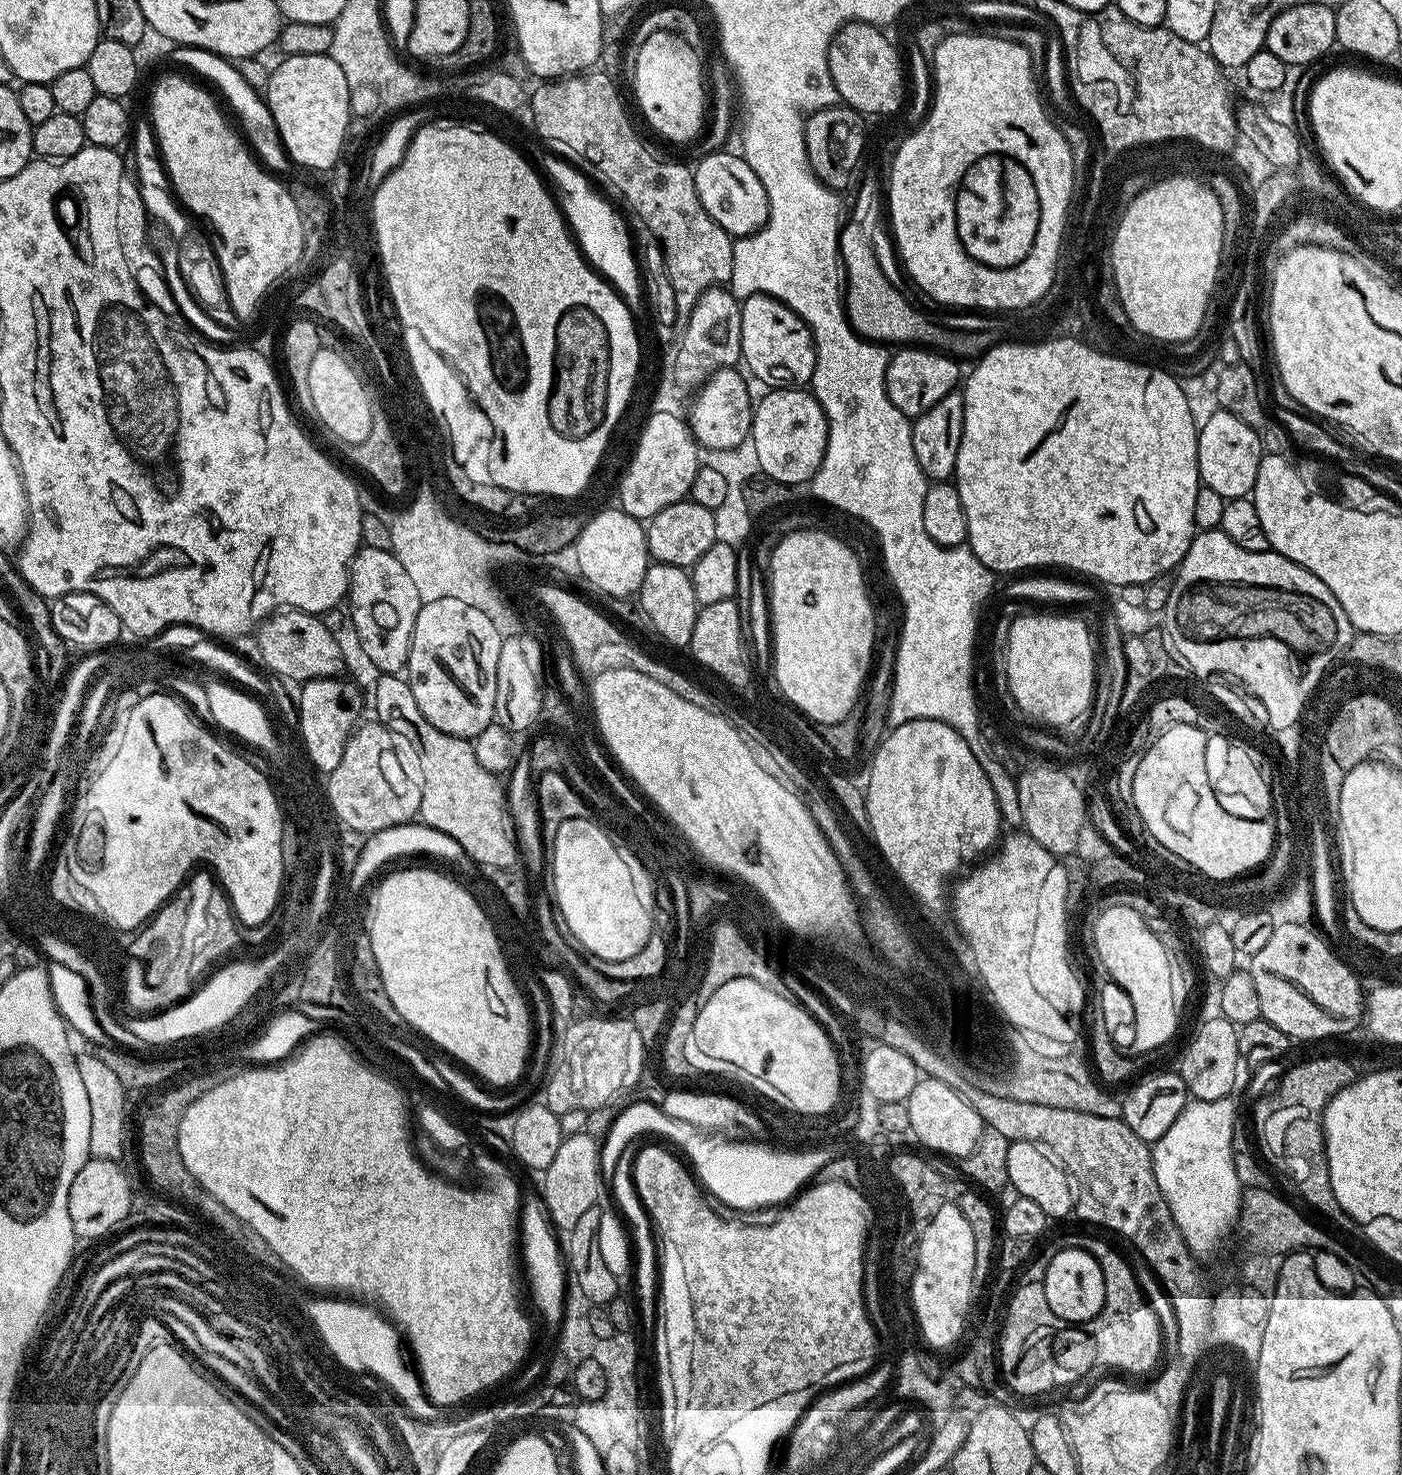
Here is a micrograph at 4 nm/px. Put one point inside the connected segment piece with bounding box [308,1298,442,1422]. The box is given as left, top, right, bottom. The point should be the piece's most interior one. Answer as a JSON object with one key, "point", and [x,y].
{"point":[359,1340]}

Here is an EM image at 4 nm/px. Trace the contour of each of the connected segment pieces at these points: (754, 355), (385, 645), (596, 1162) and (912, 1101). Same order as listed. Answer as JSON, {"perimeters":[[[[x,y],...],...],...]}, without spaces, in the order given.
{"perimeters":[[[[759,292],[740,305],[743,360],[754,374],[774,388],[804,388],[811,385],[816,365],[816,343],[808,323],[790,306]]],[[[361,547],[350,569],[346,605],[352,611],[350,623],[361,638],[367,657],[382,674],[405,671],[414,634],[414,622],[422,603],[422,589],[414,584],[406,569],[387,547]]],[[[583,1131],[573,1136],[565,1136],[558,1146],[558,1154],[554,1154],[554,1162],[550,1162],[550,1166],[543,1169],[542,1199],[547,1219],[553,1229],[561,1228],[561,1233],[564,1234],[574,1230],[582,1214],[601,1203],[600,1145],[601,1141],[590,1138],[590,1134]]],[[[920,1079],[906,1103],[910,1110],[911,1135],[916,1135],[926,1147],[945,1152],[948,1156],[969,1156],[986,1127],[980,1112],[967,1102],[962,1102],[962,1098],[958,1098],[958,1094],[954,1094],[954,1090],[950,1090],[950,1086],[945,1086],[943,1082]]]]}

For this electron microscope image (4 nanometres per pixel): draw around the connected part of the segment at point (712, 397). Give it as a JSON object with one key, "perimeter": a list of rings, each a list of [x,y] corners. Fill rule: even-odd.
{"perimeter":[[[735,367],[713,373],[695,396],[696,401],[693,402],[692,409],[686,412],[686,423],[701,449],[728,451],[749,439],[754,403],[747,393],[746,383],[736,372]]]}

